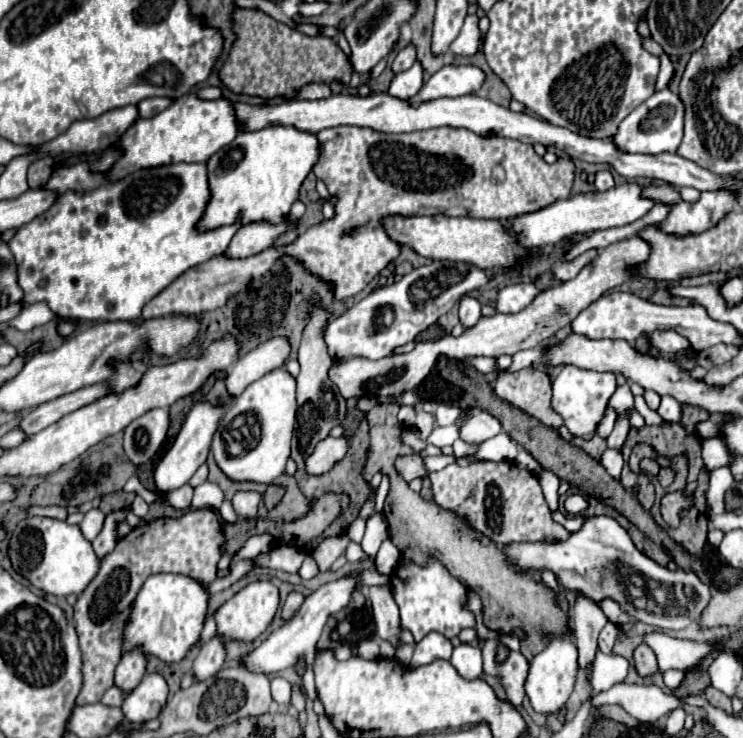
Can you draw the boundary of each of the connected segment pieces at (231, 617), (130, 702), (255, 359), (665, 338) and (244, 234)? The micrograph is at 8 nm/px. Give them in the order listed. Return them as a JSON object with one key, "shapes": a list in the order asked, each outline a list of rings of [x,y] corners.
{"shapes":[[[[268,580],[250,582],[248,586],[244,586],[240,592],[236,592],[230,600],[226,600],[214,612],[216,634],[226,638],[226,640],[252,642],[254,638],[258,638],[268,628],[268,624],[272,622],[278,606],[280,606],[280,596],[278,596],[278,588],[272,582],[268,582]]],[[[146,674],[142,682],[124,698],[124,716],[130,722],[148,722],[158,718],[162,706],[166,704],[168,684],[160,674]]],[[[274,336],[256,346],[256,350],[250,350],[248,354],[240,356],[234,362],[234,366],[228,370],[226,378],[226,388],[230,398],[234,400],[236,396],[240,396],[248,384],[252,384],[256,378],[262,378],[268,370],[284,366],[290,348],[292,346],[286,336]]],[[[652,332],[648,336],[650,344],[664,352],[664,354],[670,354],[670,352],[678,352],[678,350],[684,350],[684,348],[690,348],[688,340],[684,336],[680,336],[678,332]]],[[[284,218],[280,224],[268,224],[268,222],[254,222],[248,226],[242,226],[232,242],[228,244],[228,250],[224,252],[226,258],[250,258],[256,256],[258,252],[266,250],[272,246],[272,242],[284,234],[290,228],[290,220]]]]}

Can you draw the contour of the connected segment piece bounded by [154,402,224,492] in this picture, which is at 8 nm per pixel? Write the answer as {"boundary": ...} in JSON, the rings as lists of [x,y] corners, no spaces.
{"boundary":[[[212,402],[194,404],[194,408],[188,412],[188,416],[186,416],[186,420],[184,420],[172,448],[164,454],[164,458],[160,460],[160,464],[154,472],[154,482],[156,482],[158,490],[170,492],[170,490],[176,490],[176,488],[188,484],[192,474],[206,462],[208,452],[210,452],[212,436],[214,436],[222,416],[224,416],[224,410],[220,410],[220,406],[212,406]]]}

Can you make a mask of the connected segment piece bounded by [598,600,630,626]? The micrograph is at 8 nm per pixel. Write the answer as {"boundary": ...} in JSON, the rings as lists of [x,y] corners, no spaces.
{"boundary":[[[604,600],[604,602],[600,602],[598,606],[604,610],[606,618],[608,618],[612,624],[616,624],[616,626],[624,626],[624,624],[630,622],[630,616],[624,614],[616,602],[612,602],[612,600]]]}

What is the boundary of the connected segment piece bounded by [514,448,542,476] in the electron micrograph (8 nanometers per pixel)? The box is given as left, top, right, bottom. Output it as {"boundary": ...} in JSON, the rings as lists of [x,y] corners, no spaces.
{"boundary":[[[520,448],[518,450],[518,454],[516,454],[516,458],[514,458],[514,462],[516,462],[516,466],[520,466],[522,470],[528,470],[528,472],[532,472],[532,474],[540,474],[542,472],[542,466],[532,458],[532,454],[530,452],[526,452],[524,448]]]}

